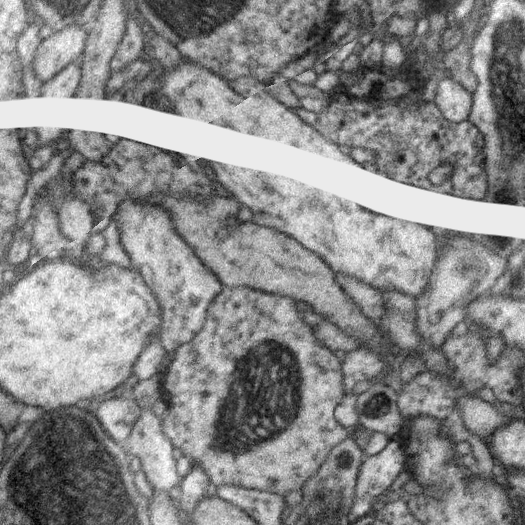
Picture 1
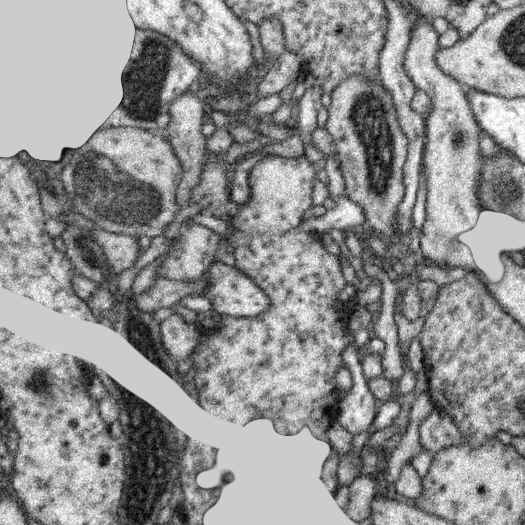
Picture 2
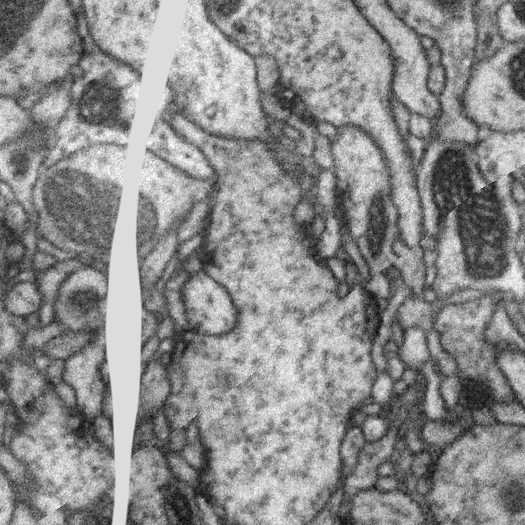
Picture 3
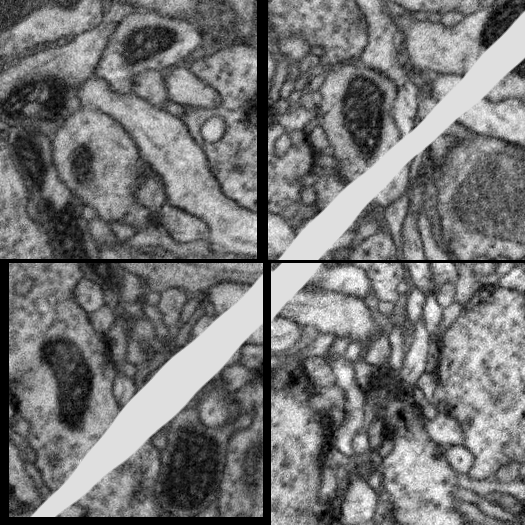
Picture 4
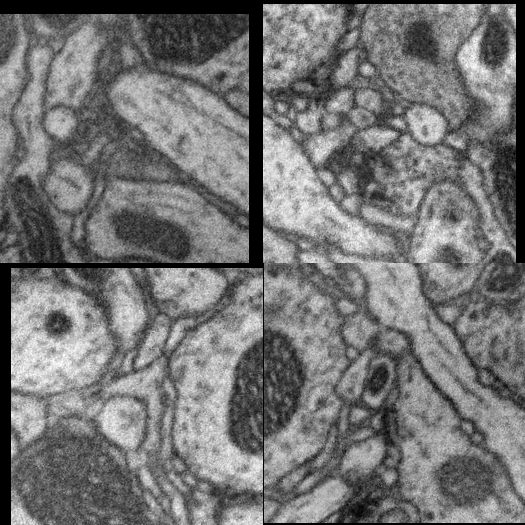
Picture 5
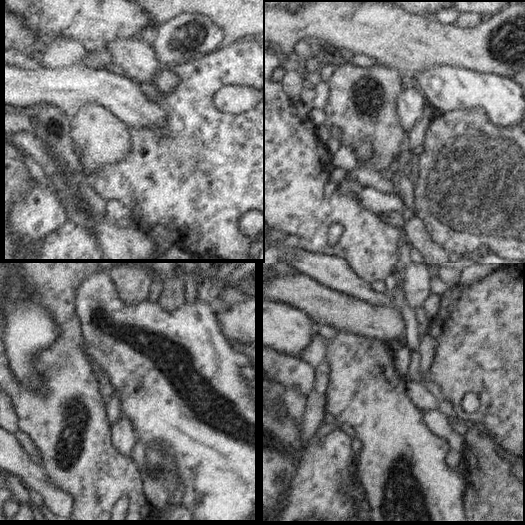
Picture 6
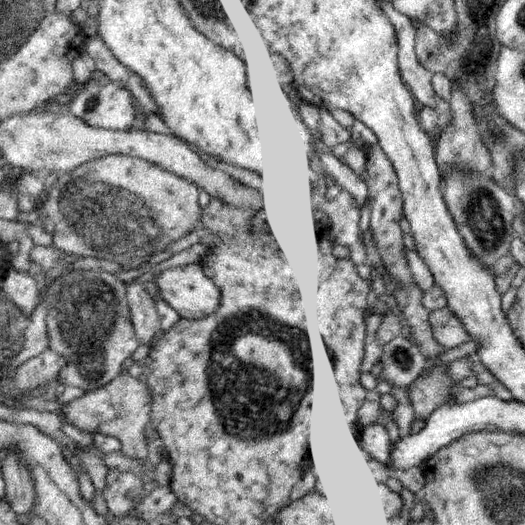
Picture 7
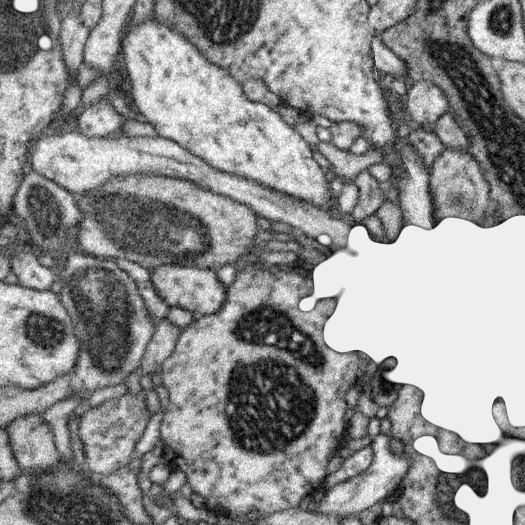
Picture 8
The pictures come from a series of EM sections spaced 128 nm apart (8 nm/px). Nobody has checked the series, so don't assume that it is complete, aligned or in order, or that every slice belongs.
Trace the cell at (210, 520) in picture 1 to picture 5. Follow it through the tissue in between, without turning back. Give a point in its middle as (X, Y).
(245, 524)

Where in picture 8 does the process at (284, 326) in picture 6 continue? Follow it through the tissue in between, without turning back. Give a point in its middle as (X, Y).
(195, 289)

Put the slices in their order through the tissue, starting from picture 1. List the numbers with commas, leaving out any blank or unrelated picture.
1, 5, 8, 7, 3, 2, 4, 6

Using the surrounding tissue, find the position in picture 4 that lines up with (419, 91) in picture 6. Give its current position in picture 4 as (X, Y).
(415, 78)

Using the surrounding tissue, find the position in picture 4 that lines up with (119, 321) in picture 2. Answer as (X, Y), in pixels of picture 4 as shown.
(106, 316)

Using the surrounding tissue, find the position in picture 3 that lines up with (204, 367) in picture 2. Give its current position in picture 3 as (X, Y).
(195, 389)

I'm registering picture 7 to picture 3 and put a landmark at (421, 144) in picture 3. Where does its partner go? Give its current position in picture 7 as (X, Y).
(429, 133)

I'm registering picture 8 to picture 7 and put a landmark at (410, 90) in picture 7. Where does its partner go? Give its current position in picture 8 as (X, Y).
(395, 84)

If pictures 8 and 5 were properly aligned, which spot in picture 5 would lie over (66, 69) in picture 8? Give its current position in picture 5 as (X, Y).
(49, 72)

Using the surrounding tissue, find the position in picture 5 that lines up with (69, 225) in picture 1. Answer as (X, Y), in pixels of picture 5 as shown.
(64, 229)

